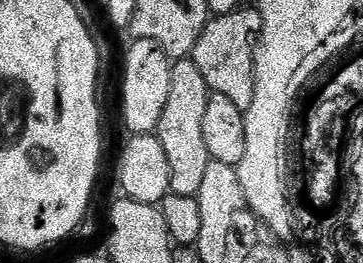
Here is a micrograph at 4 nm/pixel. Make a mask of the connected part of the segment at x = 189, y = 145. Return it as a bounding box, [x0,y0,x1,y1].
[156,59,210,197]

